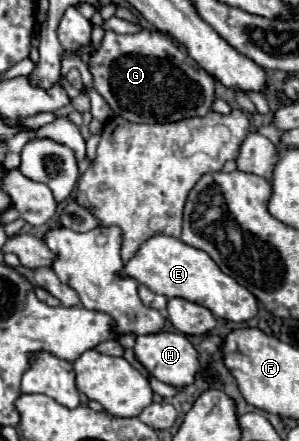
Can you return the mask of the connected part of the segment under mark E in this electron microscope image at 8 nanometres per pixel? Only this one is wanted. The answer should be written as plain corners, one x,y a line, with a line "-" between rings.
158,234
146,240
138,248
138,252
124,264
120,276
134,278
140,284
148,286
152,292
166,298
184,298
196,302
224,320
244,322
254,318
258,312
258,300
246,288
242,288
234,278
226,276
206,252
192,248
174,236

